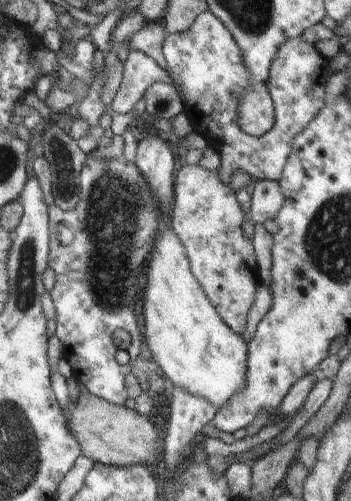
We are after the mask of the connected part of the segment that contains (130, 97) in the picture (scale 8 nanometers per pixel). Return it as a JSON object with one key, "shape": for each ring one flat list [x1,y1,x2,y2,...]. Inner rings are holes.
{"shape":[[131,50,123,63,123,77,119,89,105,112,129,113,134,109,145,91,155,83,173,83,169,73,161,68,153,58,141,50]]}

